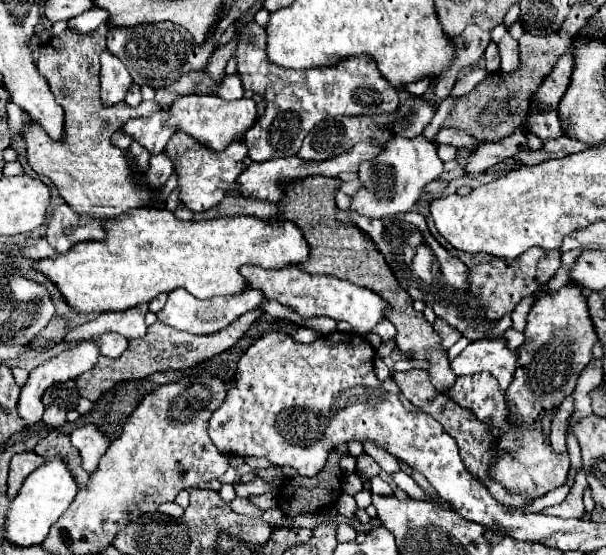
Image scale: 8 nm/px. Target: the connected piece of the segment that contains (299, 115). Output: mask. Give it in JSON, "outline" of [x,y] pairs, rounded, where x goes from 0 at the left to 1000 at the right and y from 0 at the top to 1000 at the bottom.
{"outline":[[[413,38],[399,59],[389,85],[393,132],[399,135],[403,160],[416,160],[439,178],[439,200],[432,211],[406,236],[403,258],[413,268],[416,290],[442,290],[452,283],[482,283],[495,272],[498,250],[512,232],[551,207],[617,207],[647,204],[657,196],[657,160],[630,139],[624,117],[607,99],[574,103],[548,121],[525,121],[508,128],[469,124],[449,114],[439,99],[439,49]]]}

